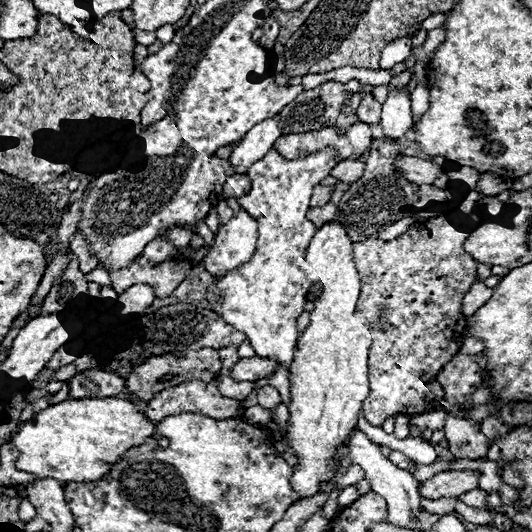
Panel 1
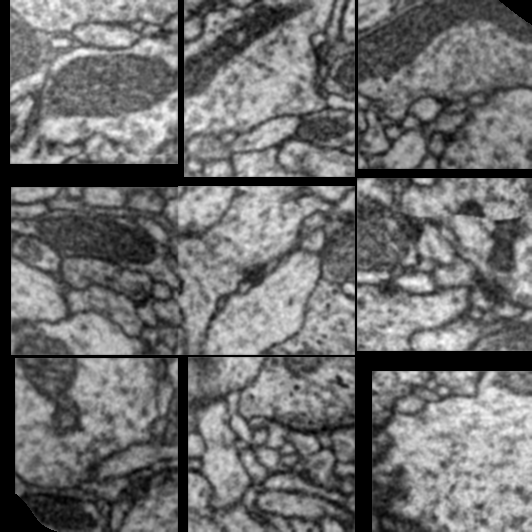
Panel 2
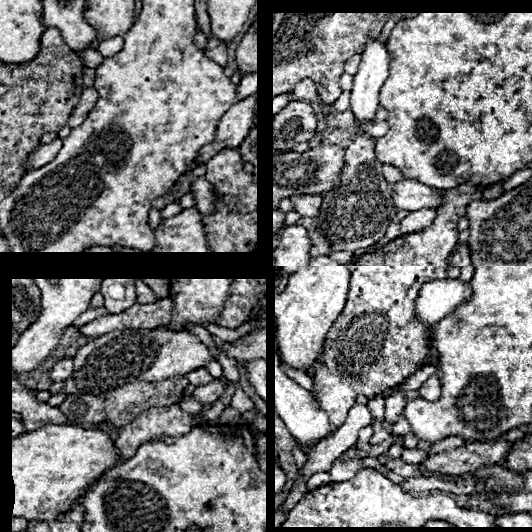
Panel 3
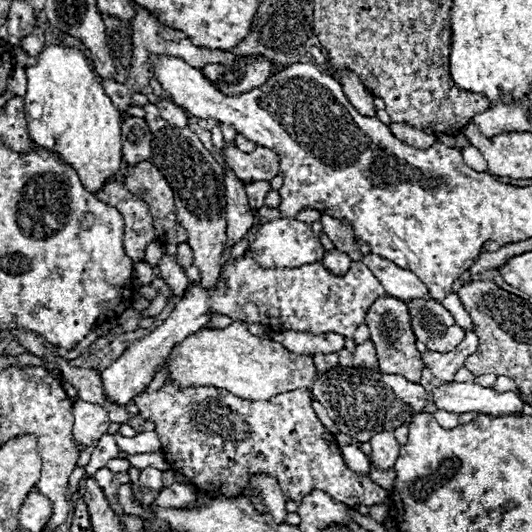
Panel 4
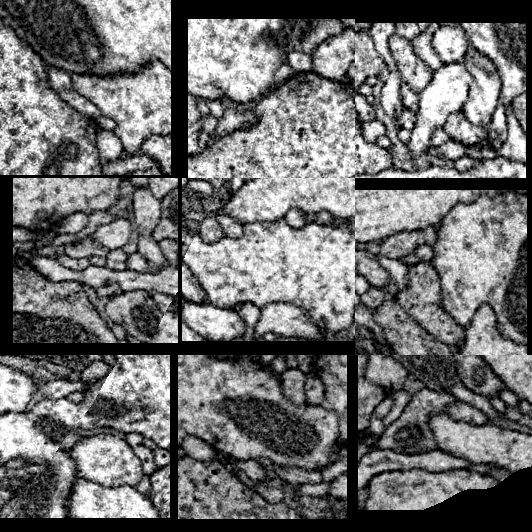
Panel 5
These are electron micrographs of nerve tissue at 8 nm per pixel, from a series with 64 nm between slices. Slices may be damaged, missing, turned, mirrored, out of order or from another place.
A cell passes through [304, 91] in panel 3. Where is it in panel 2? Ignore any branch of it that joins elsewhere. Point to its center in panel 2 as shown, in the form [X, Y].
[373, 141]

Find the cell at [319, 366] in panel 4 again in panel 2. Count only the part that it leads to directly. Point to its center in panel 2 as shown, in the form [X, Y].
[315, 241]

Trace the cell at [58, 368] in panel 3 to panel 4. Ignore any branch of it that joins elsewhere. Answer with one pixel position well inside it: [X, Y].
[173, 115]

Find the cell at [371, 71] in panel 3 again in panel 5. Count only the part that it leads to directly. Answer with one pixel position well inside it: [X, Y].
[110, 235]

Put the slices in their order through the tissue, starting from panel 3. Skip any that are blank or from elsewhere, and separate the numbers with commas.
3, 4, 2, 1, 5

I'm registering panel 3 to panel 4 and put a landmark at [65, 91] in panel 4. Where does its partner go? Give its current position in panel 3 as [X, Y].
[25, 476]

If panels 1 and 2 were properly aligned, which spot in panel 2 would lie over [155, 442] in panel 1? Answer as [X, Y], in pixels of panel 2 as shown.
[69, 328]

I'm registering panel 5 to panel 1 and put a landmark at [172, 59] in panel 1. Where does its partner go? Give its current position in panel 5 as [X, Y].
[150, 426]

